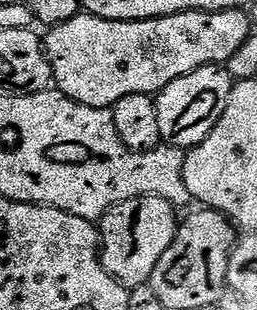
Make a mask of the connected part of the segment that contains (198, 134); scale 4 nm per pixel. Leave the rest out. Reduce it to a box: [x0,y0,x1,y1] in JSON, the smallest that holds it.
[154,64,233,150]

